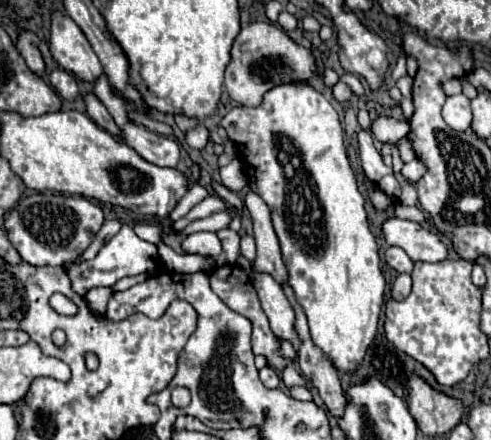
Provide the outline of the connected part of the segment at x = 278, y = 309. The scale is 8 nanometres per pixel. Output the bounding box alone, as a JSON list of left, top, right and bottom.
[250,272,298,350]

